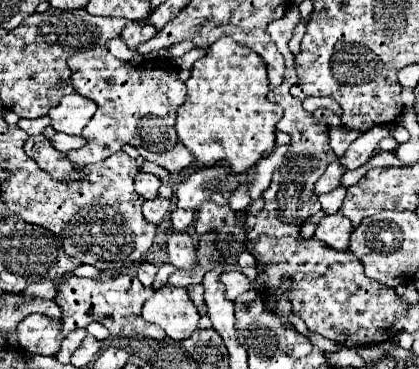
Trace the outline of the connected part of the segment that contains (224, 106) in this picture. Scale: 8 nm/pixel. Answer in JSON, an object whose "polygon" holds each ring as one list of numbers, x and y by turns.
{"polygon":[[224,37,216,41,206,51,206,55,194,63,186,87,188,87,188,95,184,105,178,109,176,133,180,143,192,153,192,157,196,157,200,165,212,167,212,165,228,163,234,173,246,173,258,159,264,157,266,151,272,151,276,147,276,123,282,117,282,107,266,99,270,91,266,65,254,51,242,47,234,39]]}

